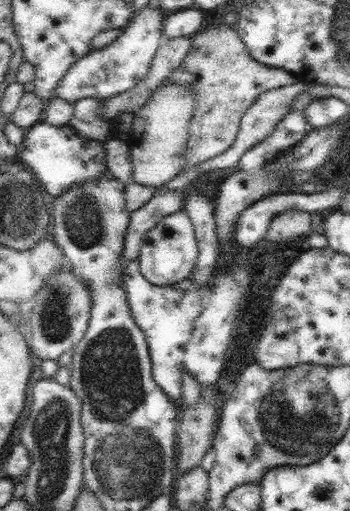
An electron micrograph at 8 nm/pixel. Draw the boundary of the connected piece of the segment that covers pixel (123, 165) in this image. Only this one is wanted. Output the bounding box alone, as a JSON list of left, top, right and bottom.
[102,137,133,184]

